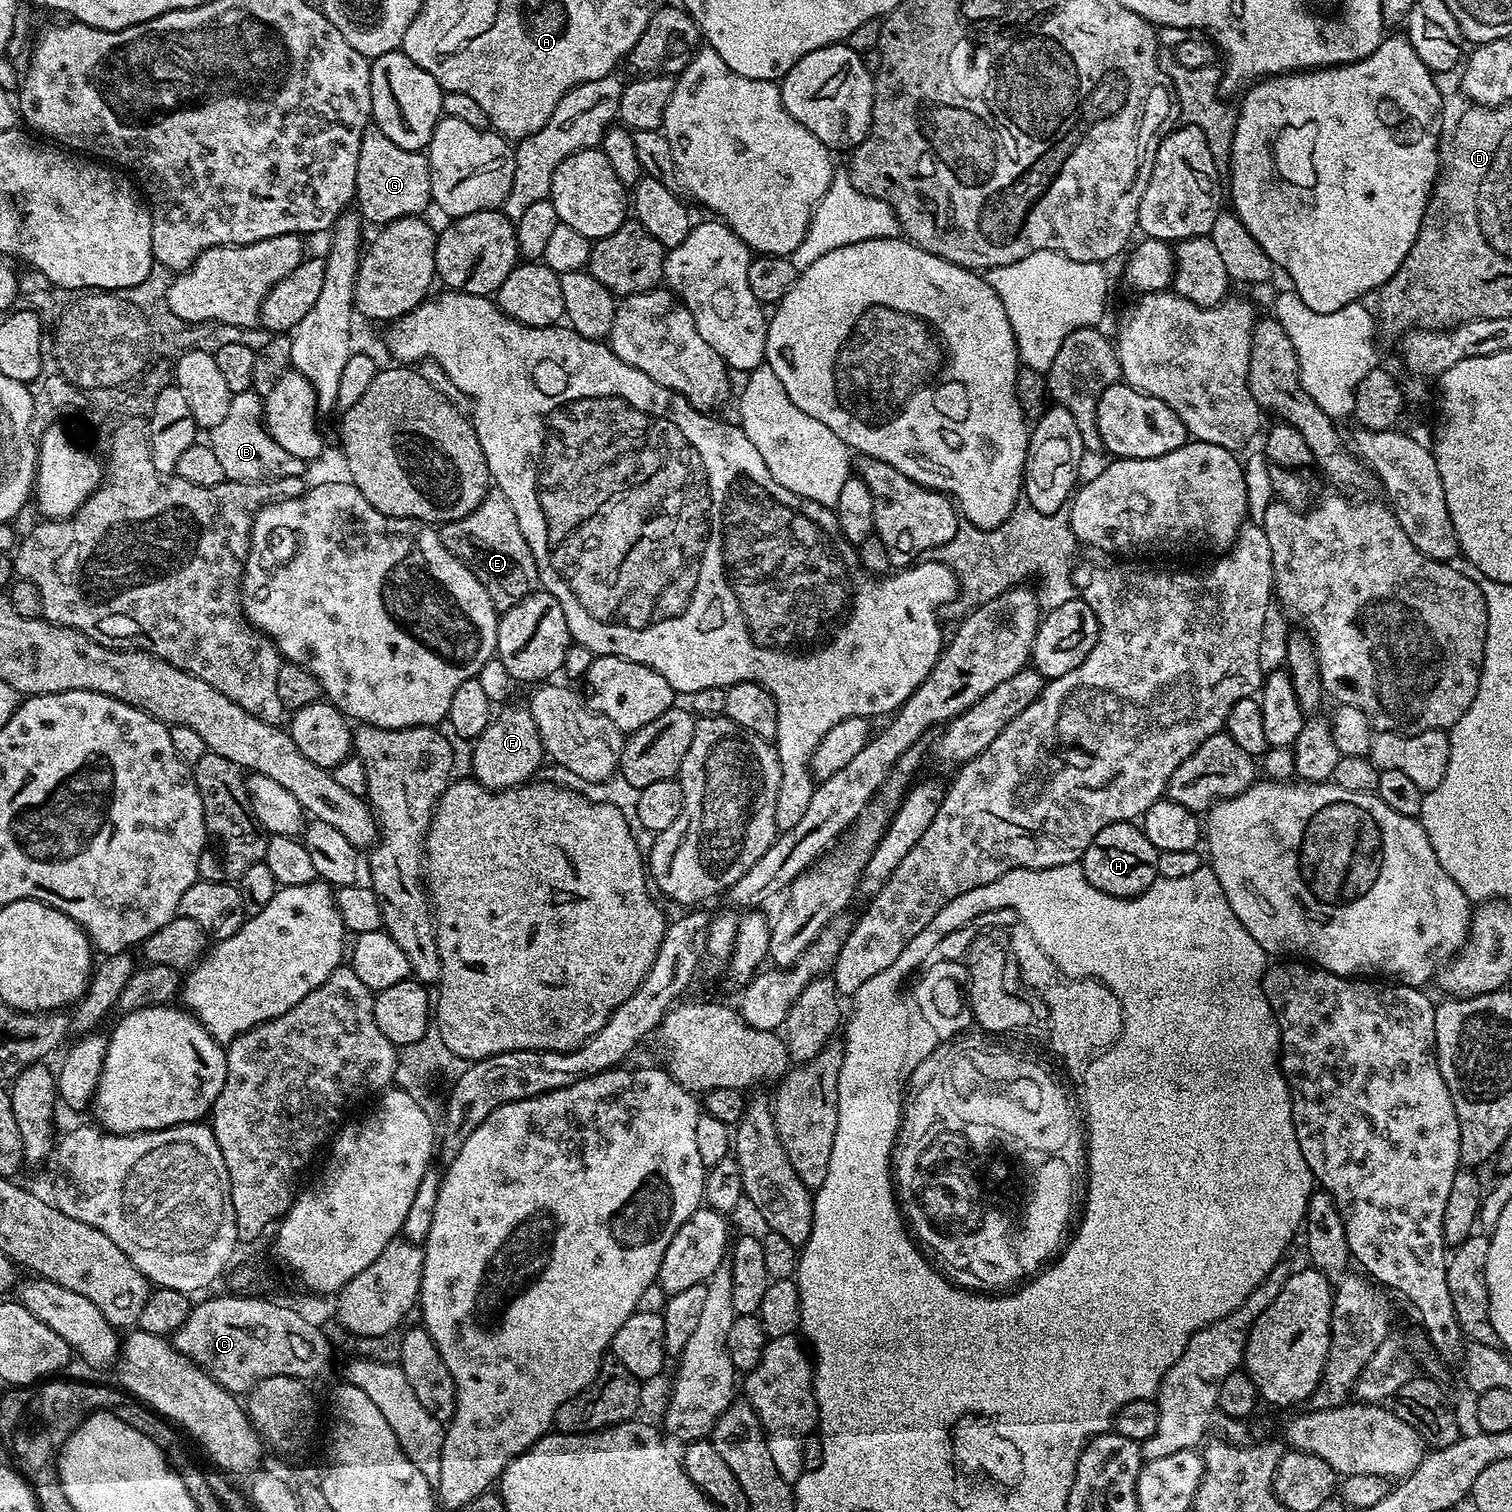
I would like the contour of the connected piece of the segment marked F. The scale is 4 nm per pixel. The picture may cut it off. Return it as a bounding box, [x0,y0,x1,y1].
[470,704,546,790]

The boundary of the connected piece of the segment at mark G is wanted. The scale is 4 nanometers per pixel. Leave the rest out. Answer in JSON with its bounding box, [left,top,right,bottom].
[354,127,431,226]

